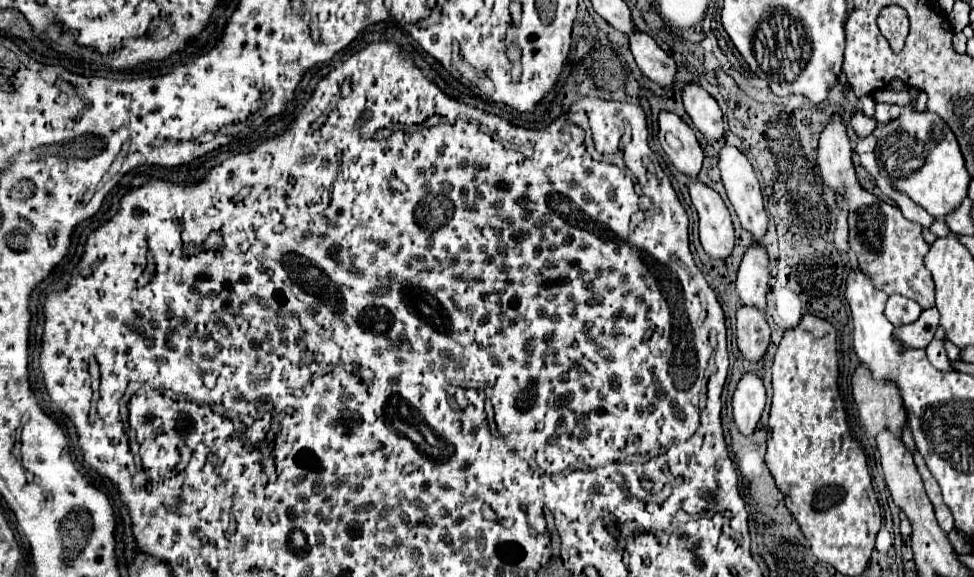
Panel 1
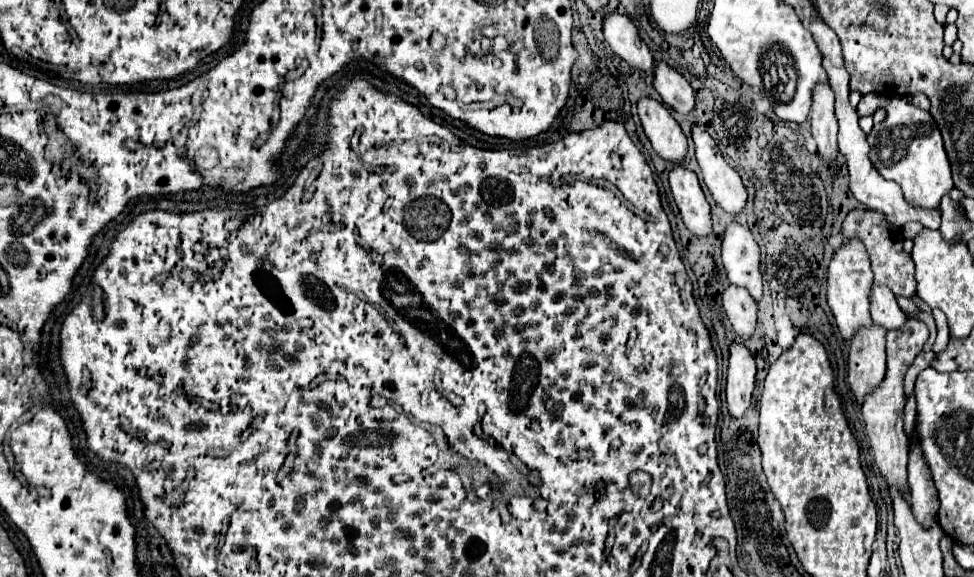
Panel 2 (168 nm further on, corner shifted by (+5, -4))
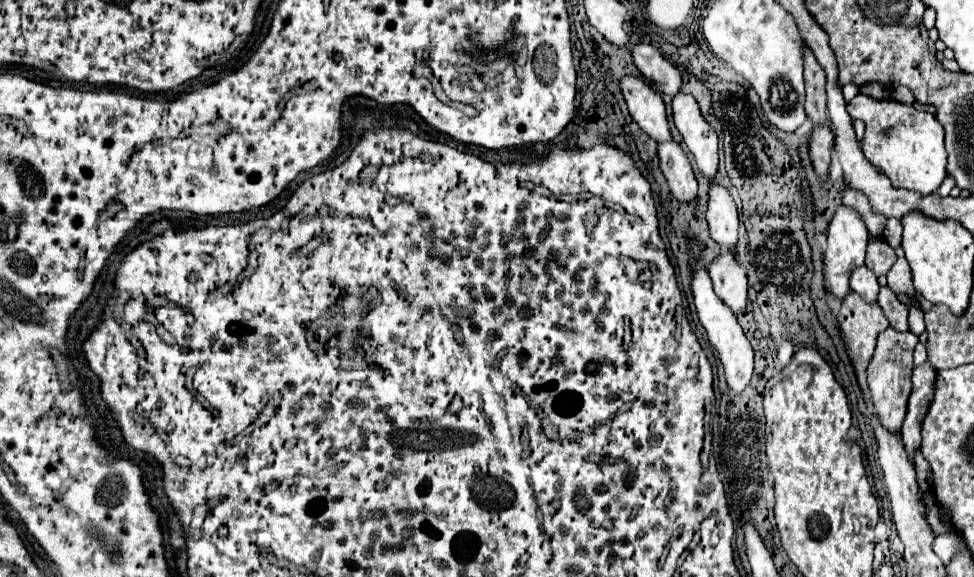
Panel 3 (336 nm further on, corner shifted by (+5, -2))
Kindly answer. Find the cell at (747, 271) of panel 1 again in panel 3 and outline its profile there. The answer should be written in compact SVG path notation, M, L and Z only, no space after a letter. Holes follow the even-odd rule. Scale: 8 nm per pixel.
M712 184L710 188L706 220L710 226L710 236L720 244L720 248L738 256L736 244L738 244L740 216L738 216L736 204L732 196L728 194L728 190L724 190L718 184Z

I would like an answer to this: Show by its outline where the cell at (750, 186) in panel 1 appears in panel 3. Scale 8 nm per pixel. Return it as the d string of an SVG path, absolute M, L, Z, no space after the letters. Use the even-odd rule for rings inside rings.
M682 92L676 94L672 100L672 116L690 154L698 164L698 170L710 182L714 182L718 172L718 136L702 118L694 96Z

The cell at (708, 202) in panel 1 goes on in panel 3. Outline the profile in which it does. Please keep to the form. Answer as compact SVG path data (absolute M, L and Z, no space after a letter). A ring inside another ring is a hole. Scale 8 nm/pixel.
M670 140L658 144L658 156L660 156L660 170L668 180L672 196L684 204L694 202L698 194L698 182L682 148L674 140Z

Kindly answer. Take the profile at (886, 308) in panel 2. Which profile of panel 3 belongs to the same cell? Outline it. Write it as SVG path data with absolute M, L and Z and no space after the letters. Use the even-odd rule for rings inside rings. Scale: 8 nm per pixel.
M860 266L852 272L852 290L856 294L860 294L868 304L878 302L878 292L880 292L880 284L878 278L874 276L874 272L870 272L866 266Z

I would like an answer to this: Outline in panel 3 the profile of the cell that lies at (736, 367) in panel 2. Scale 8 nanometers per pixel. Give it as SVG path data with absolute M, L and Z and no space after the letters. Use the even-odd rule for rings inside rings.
M696 266L694 268L694 280L692 280L692 292L694 292L694 304L696 304L696 312L698 312L698 318L702 322L702 326L706 328L708 332L708 340L710 344L716 348L718 352L718 358L724 366L724 372L726 372L726 382L728 382L728 388L734 392L734 394L742 394L752 378L752 370L754 370L754 350L750 346L750 340L746 338L746 334L742 332L736 316L732 314L732 310L728 310L720 300L718 296L714 294L712 290L712 280L708 276L708 272L702 268L702 266Z

